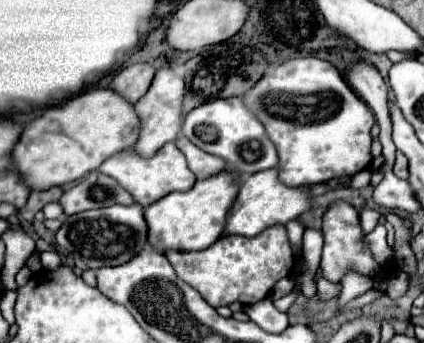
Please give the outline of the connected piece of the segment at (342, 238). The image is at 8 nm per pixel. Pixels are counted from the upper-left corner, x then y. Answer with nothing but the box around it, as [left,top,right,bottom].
[319,200,379,282]

